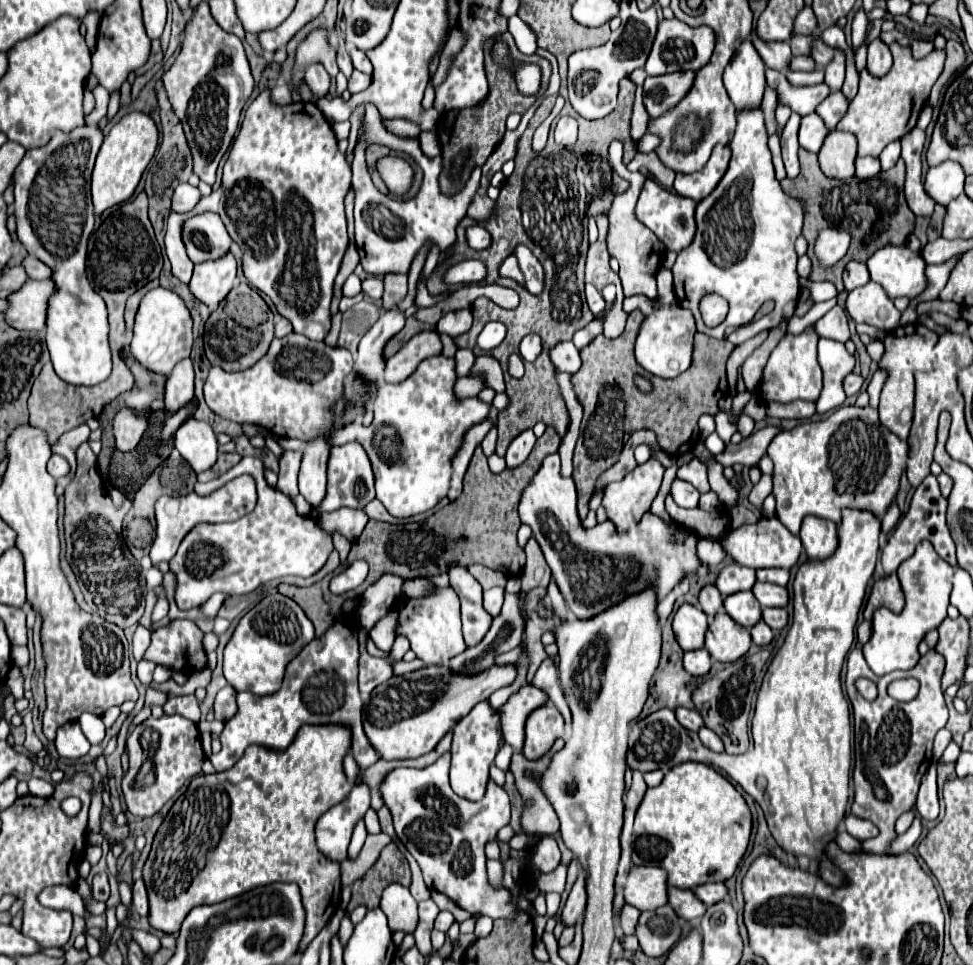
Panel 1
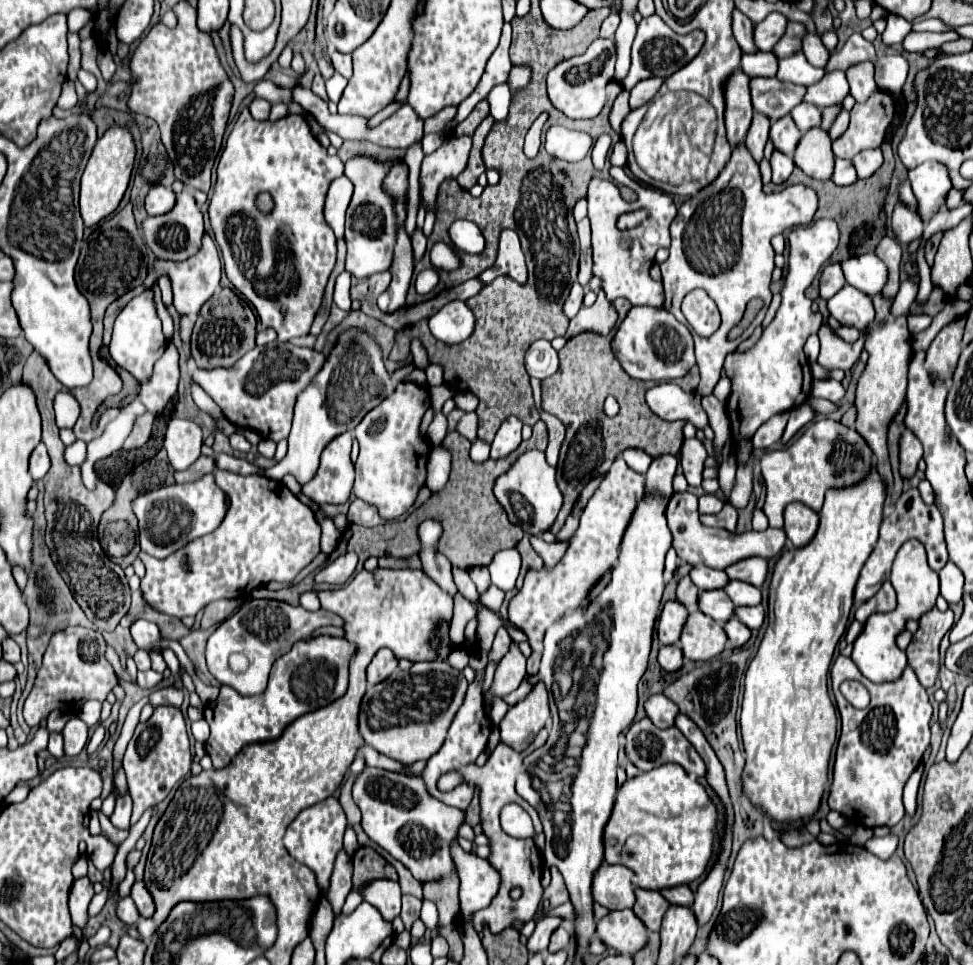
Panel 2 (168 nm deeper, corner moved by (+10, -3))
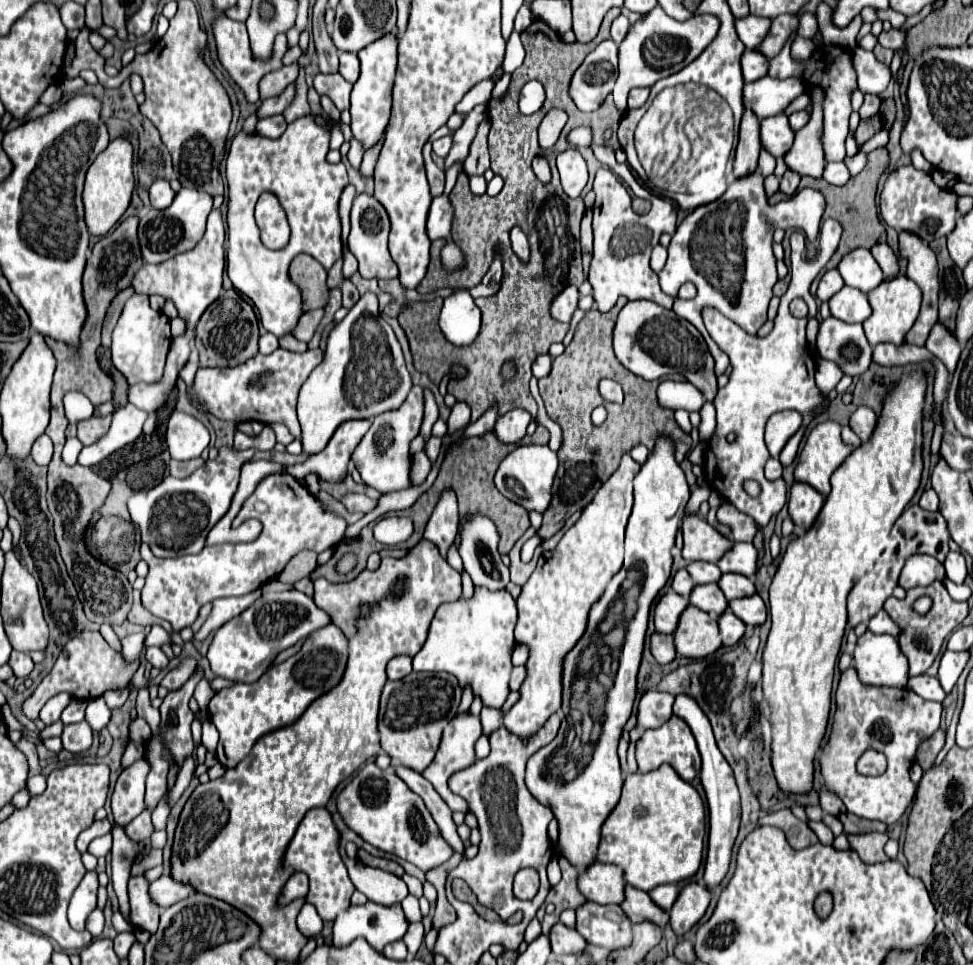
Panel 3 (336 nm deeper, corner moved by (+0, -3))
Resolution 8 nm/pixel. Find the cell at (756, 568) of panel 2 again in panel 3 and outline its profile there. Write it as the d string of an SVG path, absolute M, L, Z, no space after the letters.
M734 542L732 548L716 562L716 566L722 572L734 572L734 574L744 574L748 578L754 578L756 574L756 548L752 544L744 544L744 542Z

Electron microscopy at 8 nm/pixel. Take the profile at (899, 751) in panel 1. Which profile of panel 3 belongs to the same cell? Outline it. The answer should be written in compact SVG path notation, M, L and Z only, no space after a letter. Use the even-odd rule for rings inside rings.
M848 668L842 672L838 688L836 688L836 712L834 712L834 722L830 730L830 738L826 748L822 750L820 756L820 772L826 780L826 788L836 792L840 800L846 804L846 810L866 818L866 820L880 820L884 824L894 824L898 818L906 812L906 808L912 802L914 788L916 784L910 780L908 770L914 764L914 756L918 750L918 744L930 738L938 726L940 726L940 712L942 704L940 702L930 702L920 698L908 688L882 688L882 686L864 686L856 674L854 668ZM868 748L874 748L888 758L888 770L882 776L862 776L856 772L856 760L866 752Z

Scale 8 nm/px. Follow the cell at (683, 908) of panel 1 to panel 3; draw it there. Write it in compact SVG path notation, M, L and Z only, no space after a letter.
M630 884L624 886L624 904L620 904L620 908L632 922L652 920L662 928L668 922L668 914L664 910L660 912L660 908L656 908L656 904L650 900L650 896L644 890L632 888Z

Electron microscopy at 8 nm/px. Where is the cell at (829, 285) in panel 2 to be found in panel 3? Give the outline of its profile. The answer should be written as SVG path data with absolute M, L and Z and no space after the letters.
M828 270L828 272L822 276L820 284L818 284L816 296L818 296L818 300L826 302L826 300L828 300L832 294L836 294L842 286L844 286L844 280L842 280L842 276L838 274L838 270Z

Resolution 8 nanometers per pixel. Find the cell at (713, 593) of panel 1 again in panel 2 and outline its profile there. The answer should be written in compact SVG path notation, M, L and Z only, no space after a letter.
M686 576L686 578L682 578L682 580L678 582L676 594L678 594L678 602L682 602L688 610L694 610L694 608L696 608L700 590L698 590L698 586L690 580L690 576Z

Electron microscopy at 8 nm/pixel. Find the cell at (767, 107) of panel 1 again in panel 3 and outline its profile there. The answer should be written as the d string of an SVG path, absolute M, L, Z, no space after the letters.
M762 150L760 152L760 162L758 162L758 172L766 178L766 176L770 176L774 172L774 166L776 166L774 156L770 156L766 150Z

